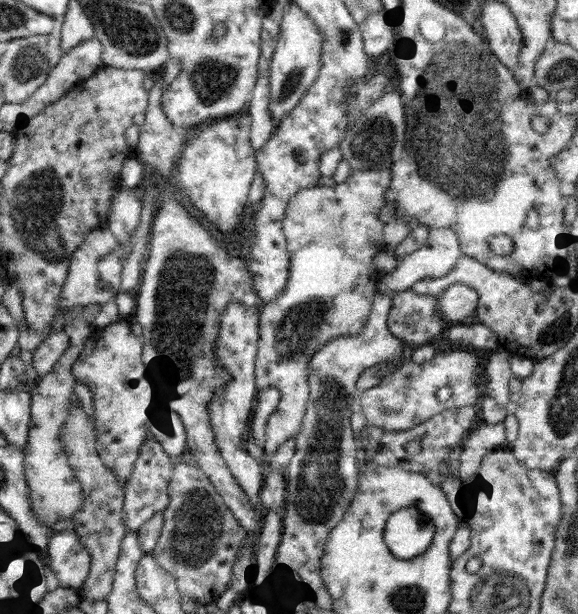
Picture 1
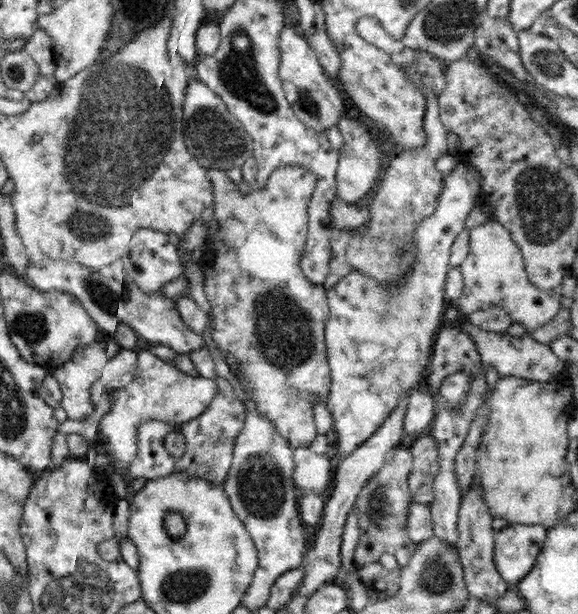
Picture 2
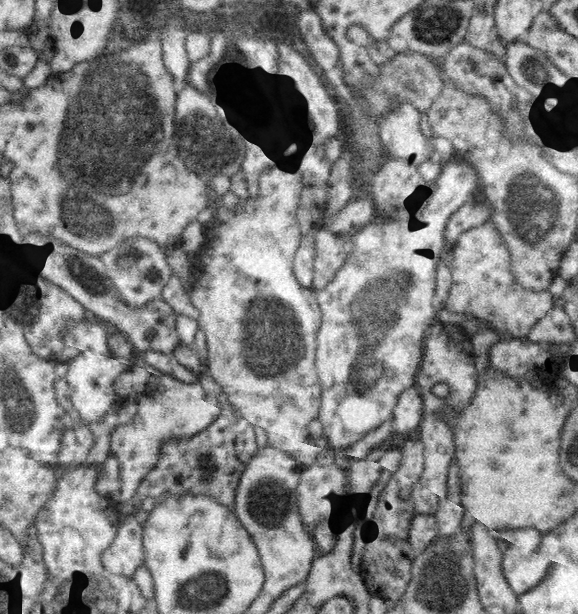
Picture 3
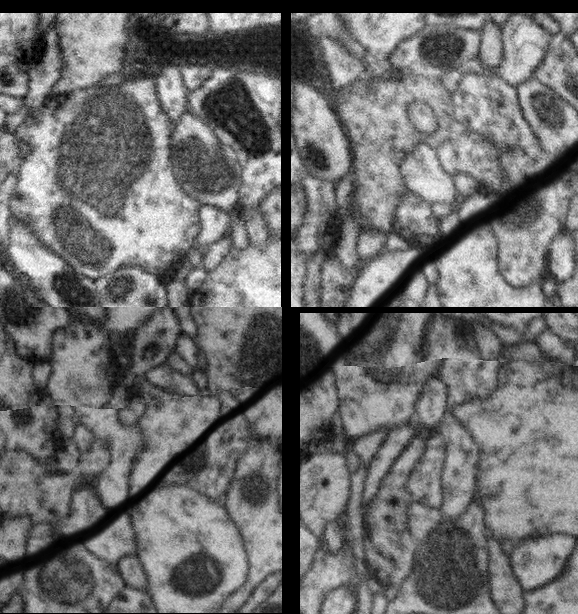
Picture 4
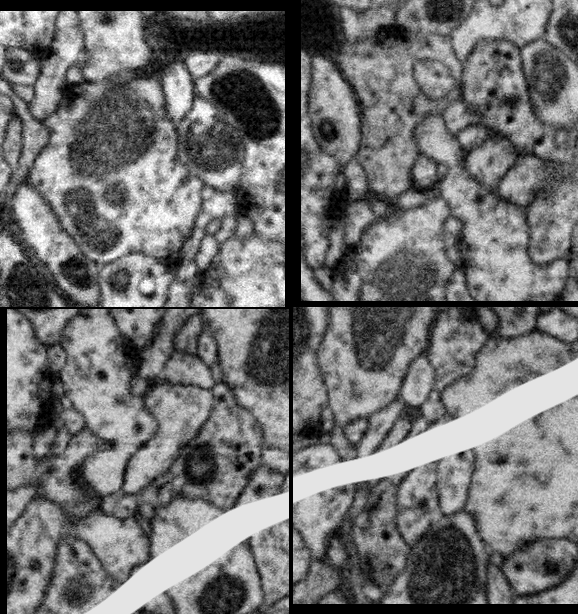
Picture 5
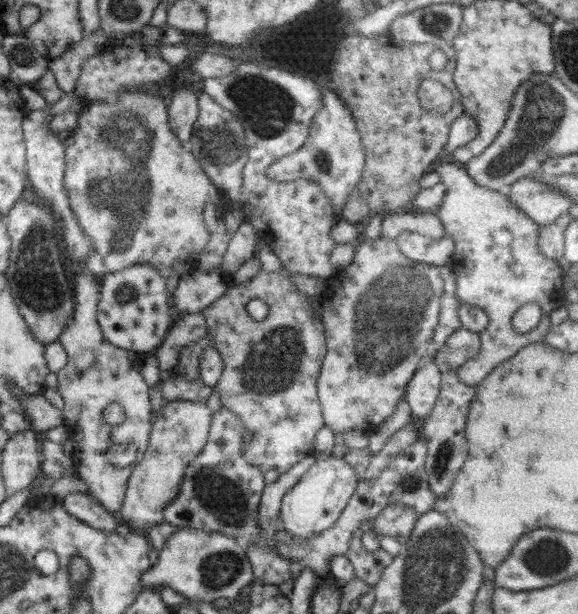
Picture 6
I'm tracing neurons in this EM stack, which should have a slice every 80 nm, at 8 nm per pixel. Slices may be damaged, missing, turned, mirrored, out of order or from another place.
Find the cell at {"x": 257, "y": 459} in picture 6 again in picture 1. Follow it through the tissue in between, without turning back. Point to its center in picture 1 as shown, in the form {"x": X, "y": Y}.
{"x": 332, "y": 233}

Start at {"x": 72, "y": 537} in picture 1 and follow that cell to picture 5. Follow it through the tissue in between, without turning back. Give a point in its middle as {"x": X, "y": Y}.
{"x": 542, "y": 565}

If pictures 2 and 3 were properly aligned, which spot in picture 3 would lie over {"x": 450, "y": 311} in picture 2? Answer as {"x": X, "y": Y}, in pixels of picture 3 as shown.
{"x": 439, "y": 315}

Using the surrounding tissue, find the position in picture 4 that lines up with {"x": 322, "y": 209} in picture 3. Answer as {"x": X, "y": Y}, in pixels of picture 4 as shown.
{"x": 331, "y": 237}

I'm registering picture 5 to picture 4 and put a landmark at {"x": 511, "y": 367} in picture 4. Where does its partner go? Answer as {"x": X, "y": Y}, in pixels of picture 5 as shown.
{"x": 494, "y": 349}

